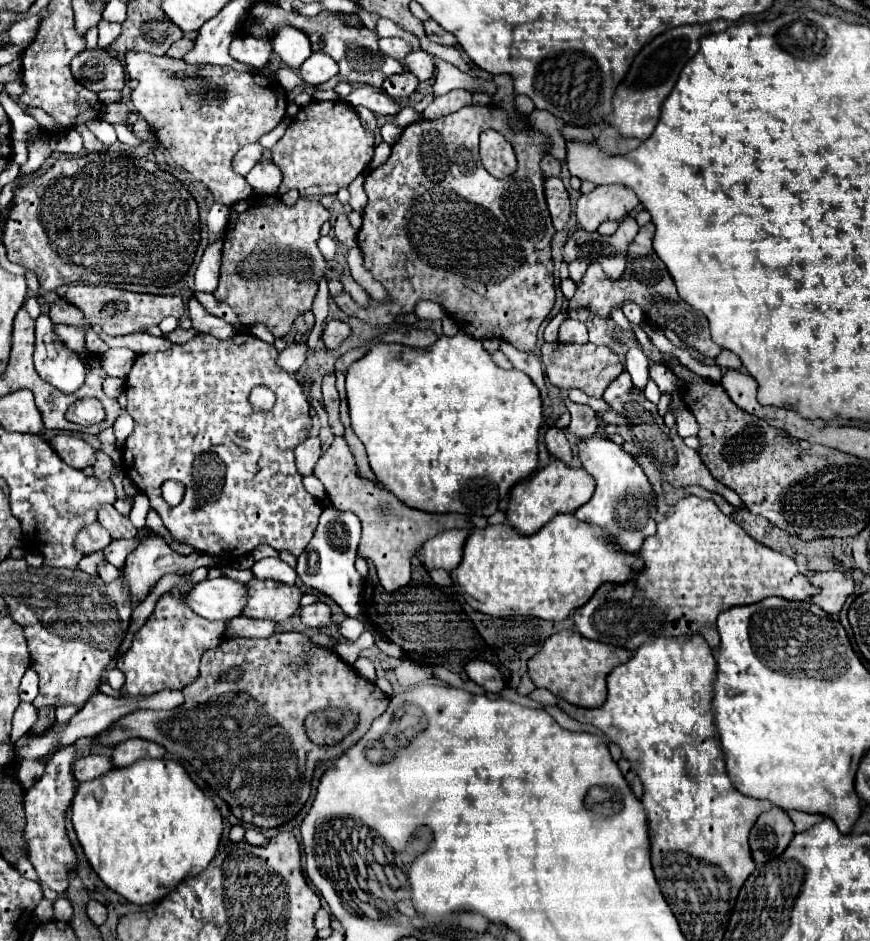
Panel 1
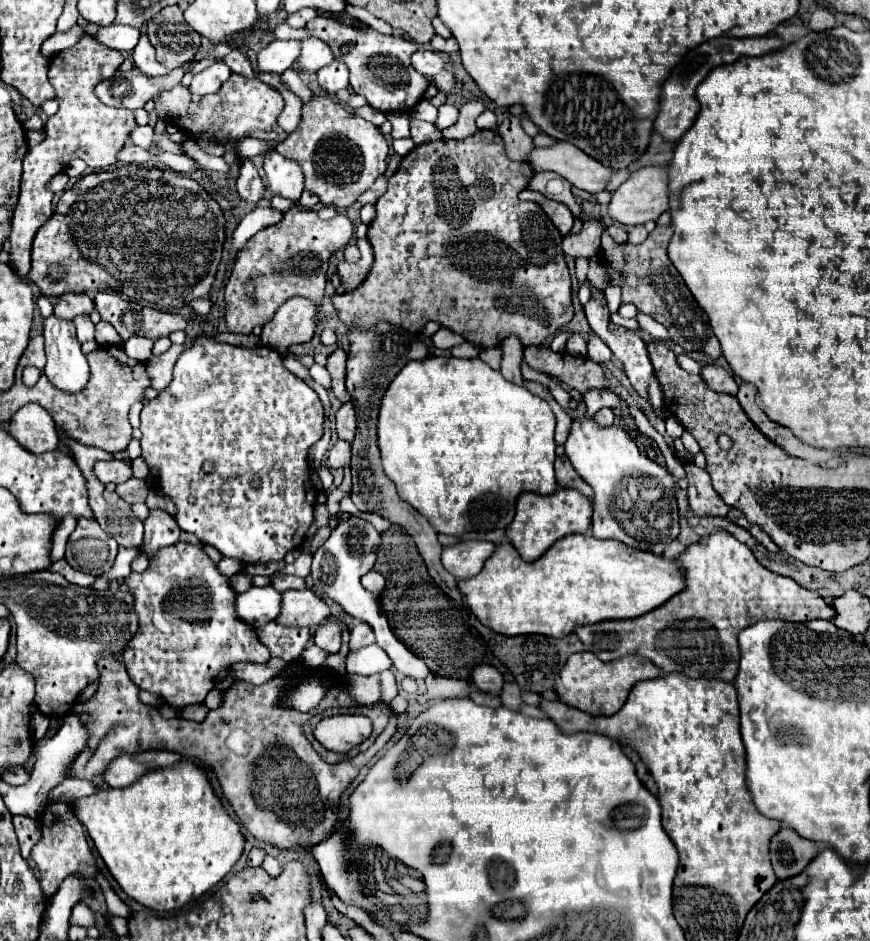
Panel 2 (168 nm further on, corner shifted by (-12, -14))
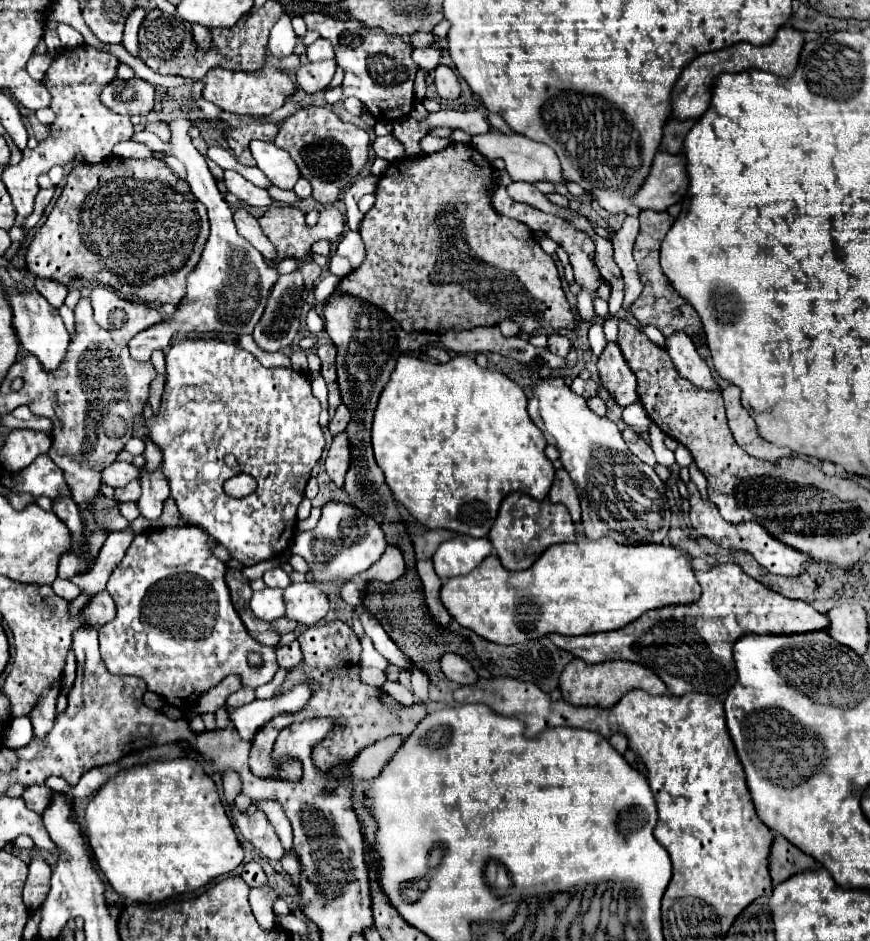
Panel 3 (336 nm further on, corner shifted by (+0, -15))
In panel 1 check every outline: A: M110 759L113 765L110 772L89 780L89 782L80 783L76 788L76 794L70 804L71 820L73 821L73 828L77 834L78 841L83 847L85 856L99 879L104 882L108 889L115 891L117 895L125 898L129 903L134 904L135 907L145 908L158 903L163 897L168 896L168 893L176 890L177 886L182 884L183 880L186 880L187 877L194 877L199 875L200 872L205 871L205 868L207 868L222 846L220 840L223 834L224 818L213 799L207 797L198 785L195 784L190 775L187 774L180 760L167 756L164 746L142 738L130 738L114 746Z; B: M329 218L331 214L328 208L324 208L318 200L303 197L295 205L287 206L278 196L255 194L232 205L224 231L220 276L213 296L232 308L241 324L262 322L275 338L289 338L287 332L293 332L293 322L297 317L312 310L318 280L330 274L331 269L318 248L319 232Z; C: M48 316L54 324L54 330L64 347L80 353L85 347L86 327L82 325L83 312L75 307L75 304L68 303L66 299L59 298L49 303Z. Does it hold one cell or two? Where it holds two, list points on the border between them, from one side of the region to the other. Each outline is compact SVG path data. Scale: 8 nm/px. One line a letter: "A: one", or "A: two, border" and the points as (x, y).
A: two, border (166, 756), (157, 758), (141, 757), (129, 765), (113, 768)
B: one
C: two, border (54, 325), (66, 323), (84, 331)

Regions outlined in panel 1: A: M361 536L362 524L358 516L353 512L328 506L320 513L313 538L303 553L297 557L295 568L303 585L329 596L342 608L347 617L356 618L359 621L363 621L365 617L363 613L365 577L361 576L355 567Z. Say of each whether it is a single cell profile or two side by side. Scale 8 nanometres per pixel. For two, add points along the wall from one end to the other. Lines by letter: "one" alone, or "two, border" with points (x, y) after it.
A: one

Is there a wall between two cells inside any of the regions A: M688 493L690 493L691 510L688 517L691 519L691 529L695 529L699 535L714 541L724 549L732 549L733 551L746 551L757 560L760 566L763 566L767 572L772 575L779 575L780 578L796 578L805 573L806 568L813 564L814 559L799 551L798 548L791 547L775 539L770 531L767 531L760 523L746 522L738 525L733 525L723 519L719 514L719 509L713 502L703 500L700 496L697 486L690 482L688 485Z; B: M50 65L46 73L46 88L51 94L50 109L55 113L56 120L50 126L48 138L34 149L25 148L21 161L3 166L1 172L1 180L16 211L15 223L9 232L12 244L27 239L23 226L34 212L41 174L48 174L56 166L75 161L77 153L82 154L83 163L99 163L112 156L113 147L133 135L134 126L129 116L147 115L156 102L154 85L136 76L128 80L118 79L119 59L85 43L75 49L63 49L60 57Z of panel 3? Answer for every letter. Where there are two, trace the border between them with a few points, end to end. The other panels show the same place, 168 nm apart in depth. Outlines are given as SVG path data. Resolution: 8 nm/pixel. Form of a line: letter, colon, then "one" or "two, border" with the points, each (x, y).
A: one
B: two, border (116, 78), (100, 92), (99, 98), (113, 111), (128, 116)

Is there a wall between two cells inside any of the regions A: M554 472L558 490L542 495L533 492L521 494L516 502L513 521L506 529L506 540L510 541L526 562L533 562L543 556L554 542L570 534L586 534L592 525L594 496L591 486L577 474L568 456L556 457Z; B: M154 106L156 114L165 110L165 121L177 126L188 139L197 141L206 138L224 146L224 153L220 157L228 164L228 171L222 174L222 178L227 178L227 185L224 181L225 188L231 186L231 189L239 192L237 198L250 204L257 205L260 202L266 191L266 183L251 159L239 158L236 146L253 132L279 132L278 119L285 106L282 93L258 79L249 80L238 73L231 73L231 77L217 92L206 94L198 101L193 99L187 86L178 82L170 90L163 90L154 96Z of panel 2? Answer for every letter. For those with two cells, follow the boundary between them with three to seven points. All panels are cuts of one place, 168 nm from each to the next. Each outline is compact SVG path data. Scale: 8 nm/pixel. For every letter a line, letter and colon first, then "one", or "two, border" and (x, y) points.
A: two, border (558, 487), (578, 489), (591, 499)
B: two, border (242, 159), (239, 174), (234, 188)

